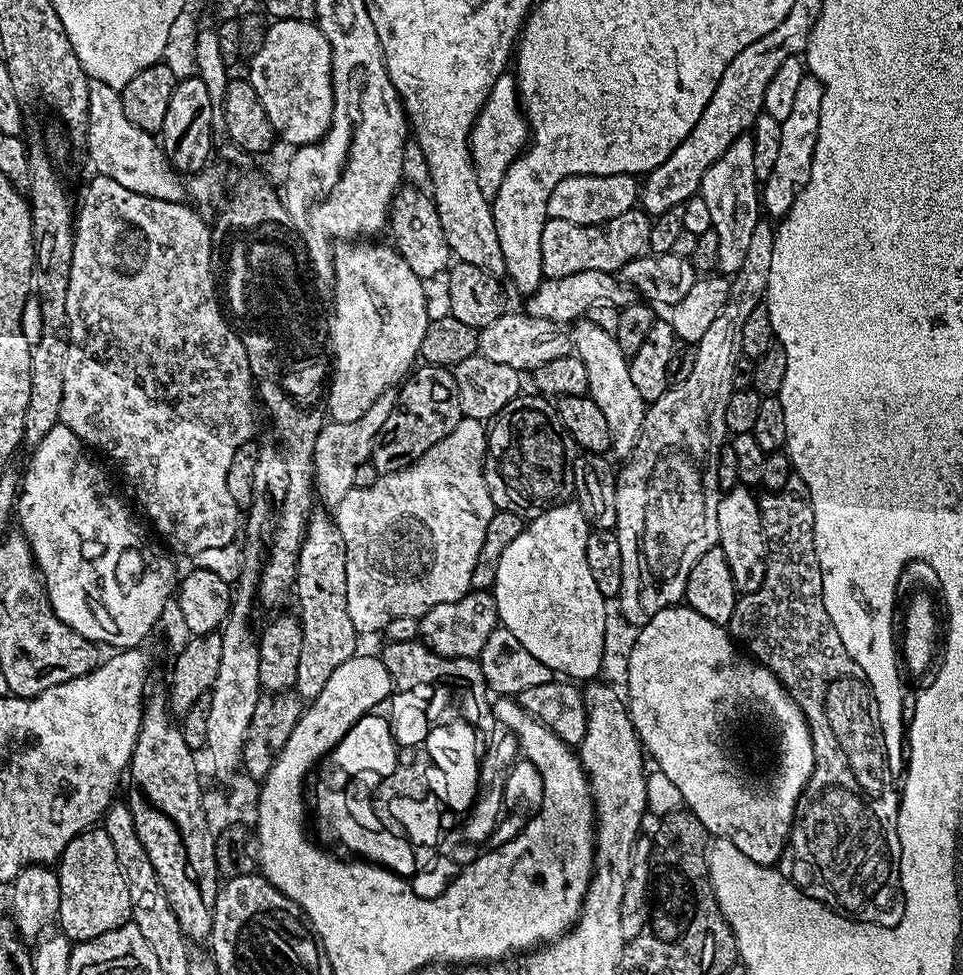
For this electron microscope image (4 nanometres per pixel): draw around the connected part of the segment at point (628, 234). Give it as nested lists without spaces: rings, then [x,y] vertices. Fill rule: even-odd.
[[[633,210],[605,224],[571,224],[561,220],[547,220],[542,230],[542,270],[549,280],[566,278],[582,270],[602,270],[619,273],[626,262],[649,251],[652,220],[647,212]]]

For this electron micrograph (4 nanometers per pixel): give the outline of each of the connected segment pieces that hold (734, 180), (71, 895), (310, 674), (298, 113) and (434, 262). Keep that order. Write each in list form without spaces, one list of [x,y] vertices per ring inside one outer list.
[[[745,134],[732,143],[702,174],[700,179],[700,197],[710,210],[711,228],[718,234],[717,269],[724,274],[734,274],[746,258],[750,246],[750,237],[754,235],[754,226],[762,220],[762,192],[754,174],[754,150],[751,135]]]
[[[93,826],[88,829],[87,832],[79,832],[74,839],[66,846],[66,850],[58,861],[58,875],[60,879],[61,886],[61,906],[60,913],[58,917],[58,928],[61,933],[64,933],[72,942],[79,942],[82,940],[93,940],[98,938],[102,934],[106,934],[110,930],[115,928],[121,928],[123,924],[129,923],[132,907],[130,906],[130,890],[128,889],[128,883],[126,878],[122,874],[120,869],[120,863],[118,862],[118,854],[114,850],[114,845],[110,843],[110,834],[106,834],[103,830],[103,827]]]
[[[313,511],[306,524],[304,540],[297,560],[294,592],[298,594],[298,619],[302,626],[295,692],[311,702],[322,692],[338,667],[357,653],[360,634],[354,630],[346,603],[346,552],[342,534],[333,517]]]
[[[272,20],[267,25],[264,41],[256,52],[251,53],[250,59],[252,59],[252,69],[246,72],[246,79],[254,86],[254,94],[258,94],[258,102],[262,102],[262,110],[266,110],[266,118],[270,118],[270,126],[276,131],[277,137],[281,141],[285,140],[286,143],[292,144],[291,146],[314,144],[321,140],[328,132],[332,121],[332,55],[330,42],[326,42],[320,25],[310,20]]]
[[[401,187],[392,197],[392,205],[388,208],[387,231],[392,231],[391,243],[397,252],[418,274],[418,278],[431,282],[436,275],[447,273],[454,257],[450,246],[446,242],[446,234],[442,230],[442,222],[438,218],[436,203],[432,201],[427,191],[419,192],[416,188]]]

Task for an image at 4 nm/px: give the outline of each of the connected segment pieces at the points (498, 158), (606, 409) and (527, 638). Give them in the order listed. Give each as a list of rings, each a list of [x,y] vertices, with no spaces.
[[[505,74],[494,82],[494,90],[488,95],[488,100],[476,115],[476,125],[472,128],[472,165],[476,171],[476,181],[486,197],[498,194],[498,186],[502,186],[502,178],[516,157],[523,153],[530,133],[528,121],[524,118],[522,105],[518,99],[515,75]]]
[[[586,318],[575,321],[572,330],[570,336],[574,341],[575,355],[579,356],[582,366],[586,366],[588,395],[594,402],[598,402],[598,410],[602,410],[606,426],[610,428],[611,455],[627,458],[632,455],[636,439],[640,436],[646,411],[646,401],[642,394],[638,394],[630,379],[629,357],[624,356],[622,350],[618,350],[618,342],[613,333],[598,330],[598,326],[594,326]]]
[[[553,503],[539,516],[531,517],[522,534],[506,546],[498,562],[496,582],[490,589],[496,598],[496,614],[503,628],[510,630],[510,634],[514,634],[514,638],[518,638],[518,642],[522,642],[522,646],[526,646],[526,650],[530,650],[530,654],[534,654],[534,658],[538,658],[538,662],[546,665],[552,673],[572,682],[590,682],[599,677],[596,675],[604,660],[604,635],[608,632],[606,598],[602,590],[598,590],[590,574],[590,566],[586,566],[589,531],[590,525],[576,503]]]

